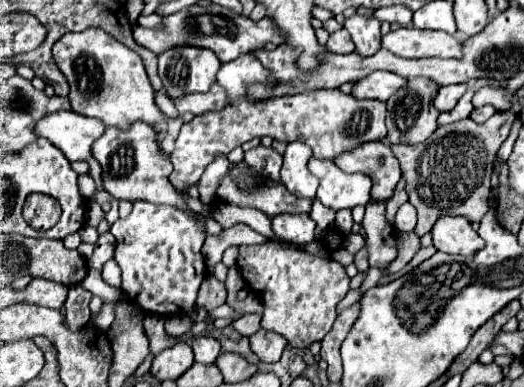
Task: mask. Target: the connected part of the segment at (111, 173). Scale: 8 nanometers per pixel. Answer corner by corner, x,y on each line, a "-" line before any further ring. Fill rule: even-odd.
134,122
128,130
118,130
114,126
94,142
92,156
102,164
104,188
118,200
146,200
154,204
182,204
188,210
186,202
176,194
174,186
168,182
168,174
172,172
170,154
164,152
158,144
158,134
150,124

